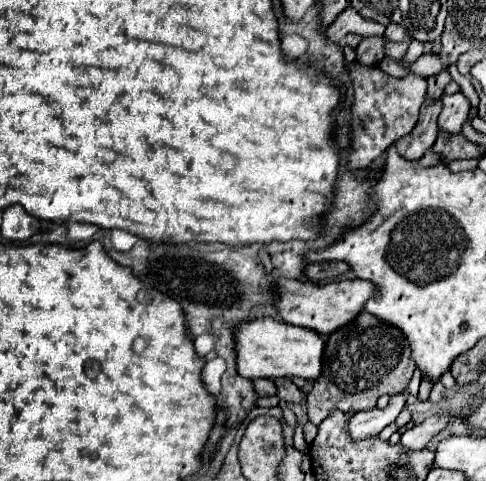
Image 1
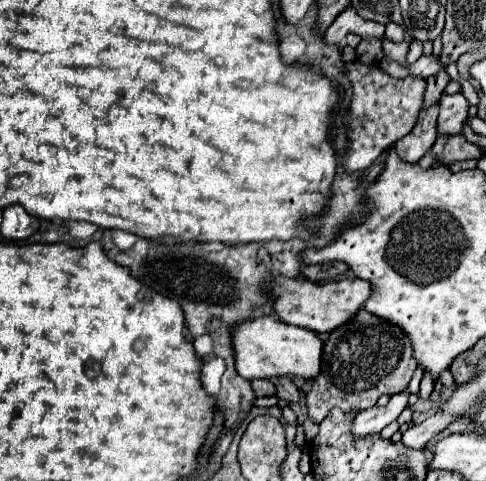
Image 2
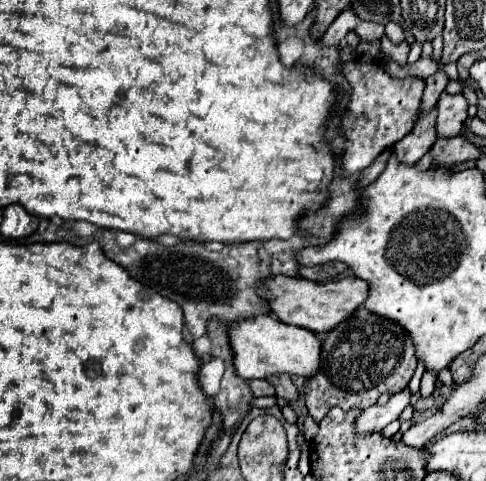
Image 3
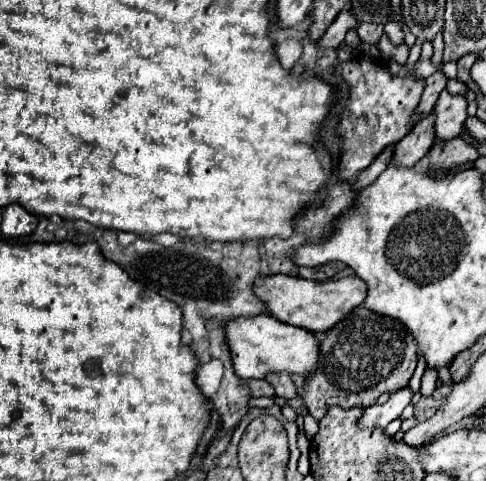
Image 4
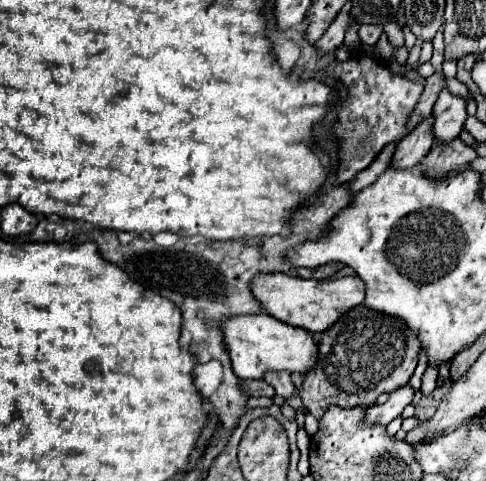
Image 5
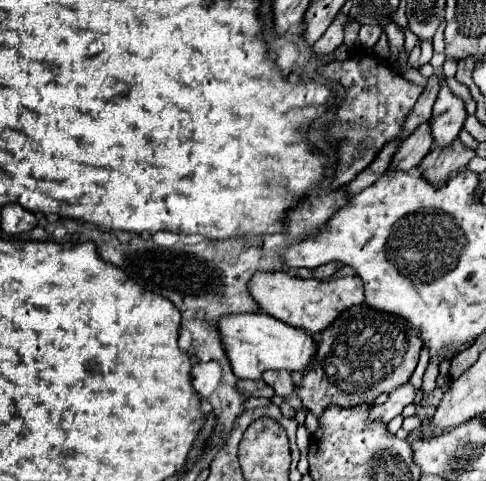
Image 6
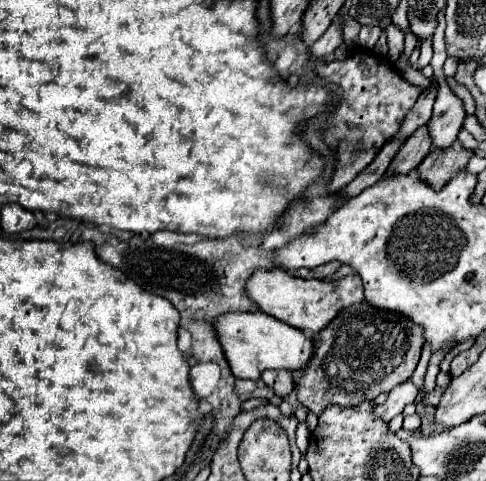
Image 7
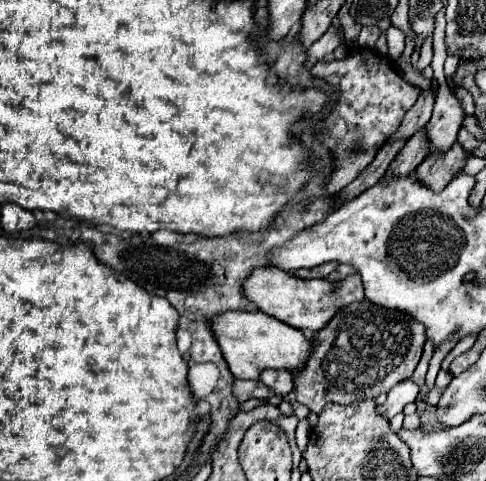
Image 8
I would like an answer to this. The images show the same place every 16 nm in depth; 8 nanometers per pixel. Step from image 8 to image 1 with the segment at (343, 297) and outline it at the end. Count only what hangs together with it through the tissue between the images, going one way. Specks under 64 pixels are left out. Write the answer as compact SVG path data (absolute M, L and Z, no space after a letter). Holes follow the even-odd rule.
M280 280L280 316L286 324L302 326L316 330L320 334L330 336L336 332L336 328L344 328L344 324L352 324L356 316L364 310L364 304L378 294L378 288L370 284L368 280L342 280L342 282L330 282L326 286L316 286L312 282L300 282L300 280Z

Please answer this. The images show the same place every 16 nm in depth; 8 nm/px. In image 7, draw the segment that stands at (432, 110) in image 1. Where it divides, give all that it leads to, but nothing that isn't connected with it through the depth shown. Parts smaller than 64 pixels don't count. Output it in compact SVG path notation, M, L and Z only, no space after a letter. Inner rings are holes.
M424 124L408 140L404 140L390 164L390 172L410 172L416 168L430 152L430 144L432 140L428 140L428 124Z

